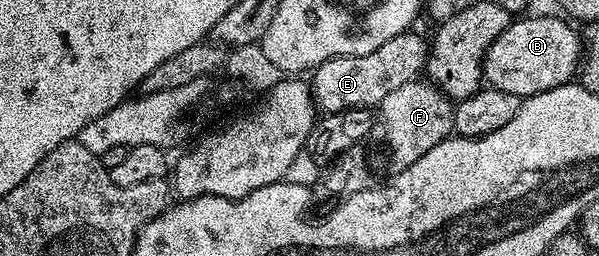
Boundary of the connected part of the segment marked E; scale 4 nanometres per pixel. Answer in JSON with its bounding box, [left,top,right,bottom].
[311,32,427,115]

